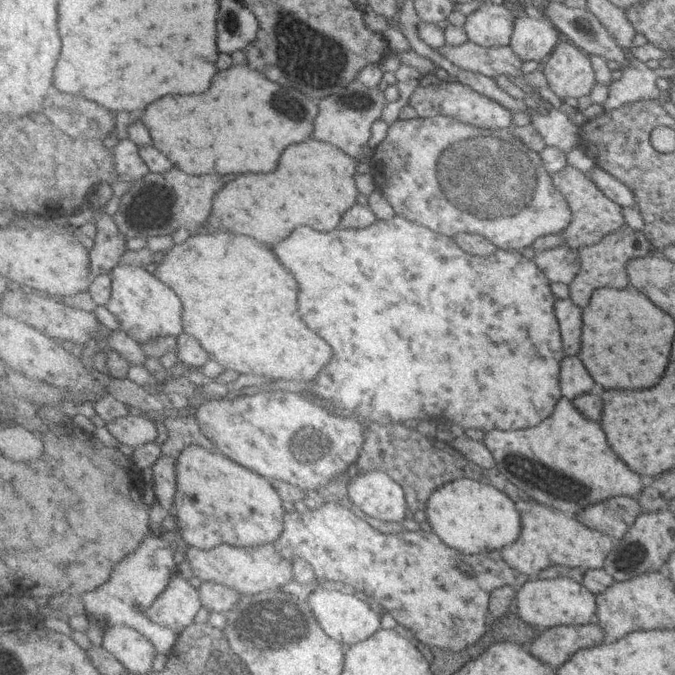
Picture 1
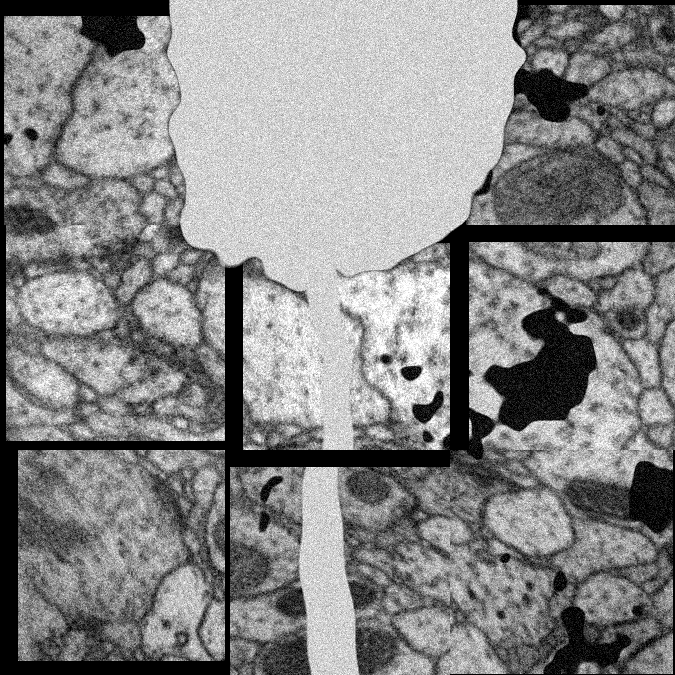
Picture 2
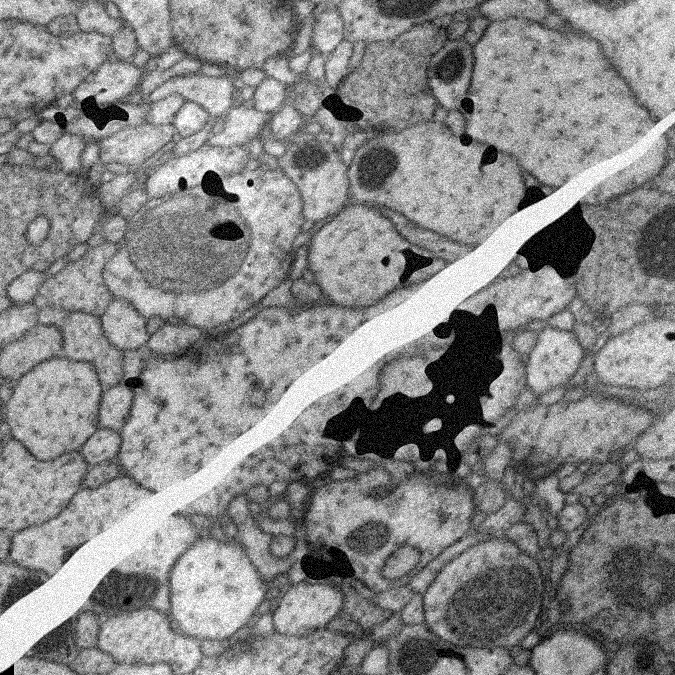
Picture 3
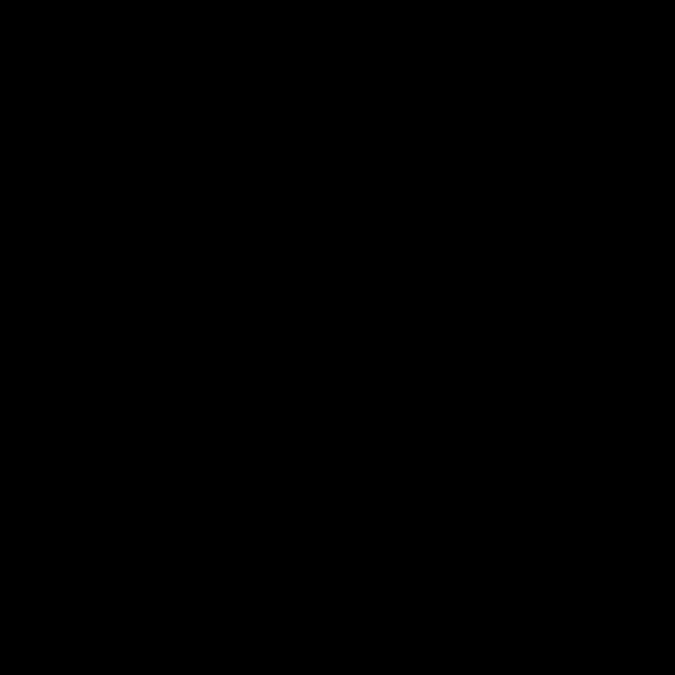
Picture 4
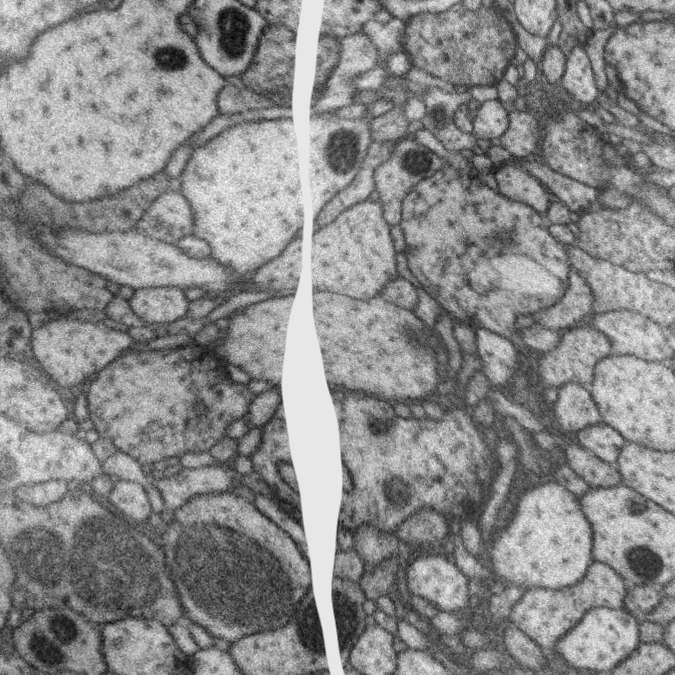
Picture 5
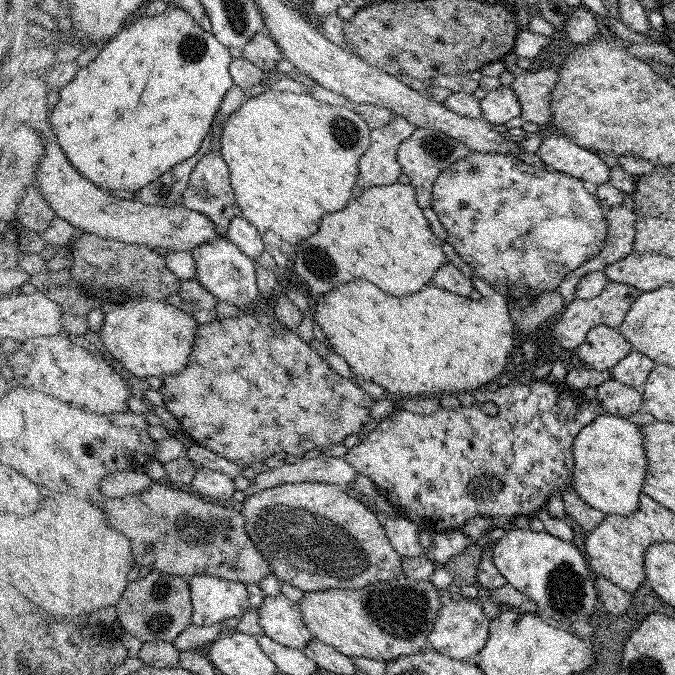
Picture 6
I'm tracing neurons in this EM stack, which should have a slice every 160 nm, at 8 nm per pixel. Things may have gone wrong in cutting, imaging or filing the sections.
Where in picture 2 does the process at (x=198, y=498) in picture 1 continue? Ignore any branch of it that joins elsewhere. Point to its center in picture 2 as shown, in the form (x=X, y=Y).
(x=234, y=554)

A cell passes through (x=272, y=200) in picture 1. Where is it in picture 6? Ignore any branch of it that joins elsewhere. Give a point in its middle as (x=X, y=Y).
(x=386, y=239)

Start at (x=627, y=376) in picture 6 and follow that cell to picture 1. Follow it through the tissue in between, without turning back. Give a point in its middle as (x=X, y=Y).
(x=575, y=380)

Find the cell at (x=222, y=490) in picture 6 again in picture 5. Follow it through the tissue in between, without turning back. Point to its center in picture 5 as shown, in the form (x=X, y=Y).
(x=132, y=500)

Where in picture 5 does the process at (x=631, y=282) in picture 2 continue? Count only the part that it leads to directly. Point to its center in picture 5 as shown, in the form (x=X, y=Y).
(x=579, y=301)

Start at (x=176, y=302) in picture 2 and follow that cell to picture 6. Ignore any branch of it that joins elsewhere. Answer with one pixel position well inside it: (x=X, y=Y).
(x=223, y=267)

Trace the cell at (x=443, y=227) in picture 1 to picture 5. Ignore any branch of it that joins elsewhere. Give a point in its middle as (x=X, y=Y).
(x=479, y=255)

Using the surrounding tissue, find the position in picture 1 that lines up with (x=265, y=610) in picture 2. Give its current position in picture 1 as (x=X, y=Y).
(x=259, y=569)

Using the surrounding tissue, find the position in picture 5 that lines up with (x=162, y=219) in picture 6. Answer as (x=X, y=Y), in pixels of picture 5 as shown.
(x=118, y=244)

